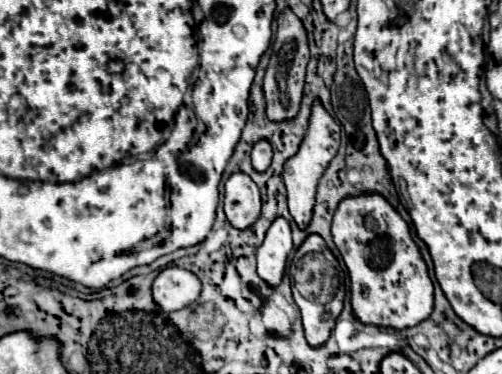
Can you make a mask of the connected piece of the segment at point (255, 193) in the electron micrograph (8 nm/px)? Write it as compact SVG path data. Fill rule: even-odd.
M233 173L225 181L225 215L237 229L251 227L261 211L259 189L247 173Z

